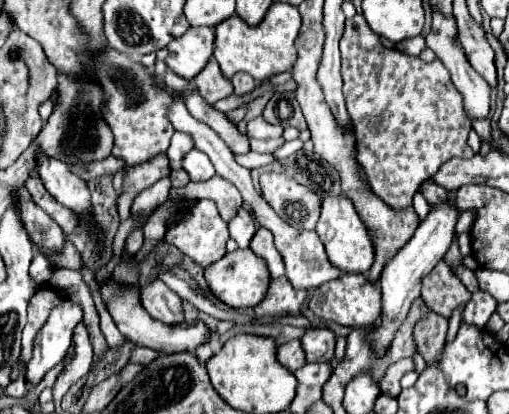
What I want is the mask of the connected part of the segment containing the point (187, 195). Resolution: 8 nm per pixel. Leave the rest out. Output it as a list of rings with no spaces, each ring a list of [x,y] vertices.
[[[213,176],[205,182],[189,182],[183,188],[171,188],[169,191],[170,200],[197,200],[197,199],[211,199],[217,208],[219,214],[229,222],[237,208],[243,204],[239,190],[225,178],[221,176]]]

